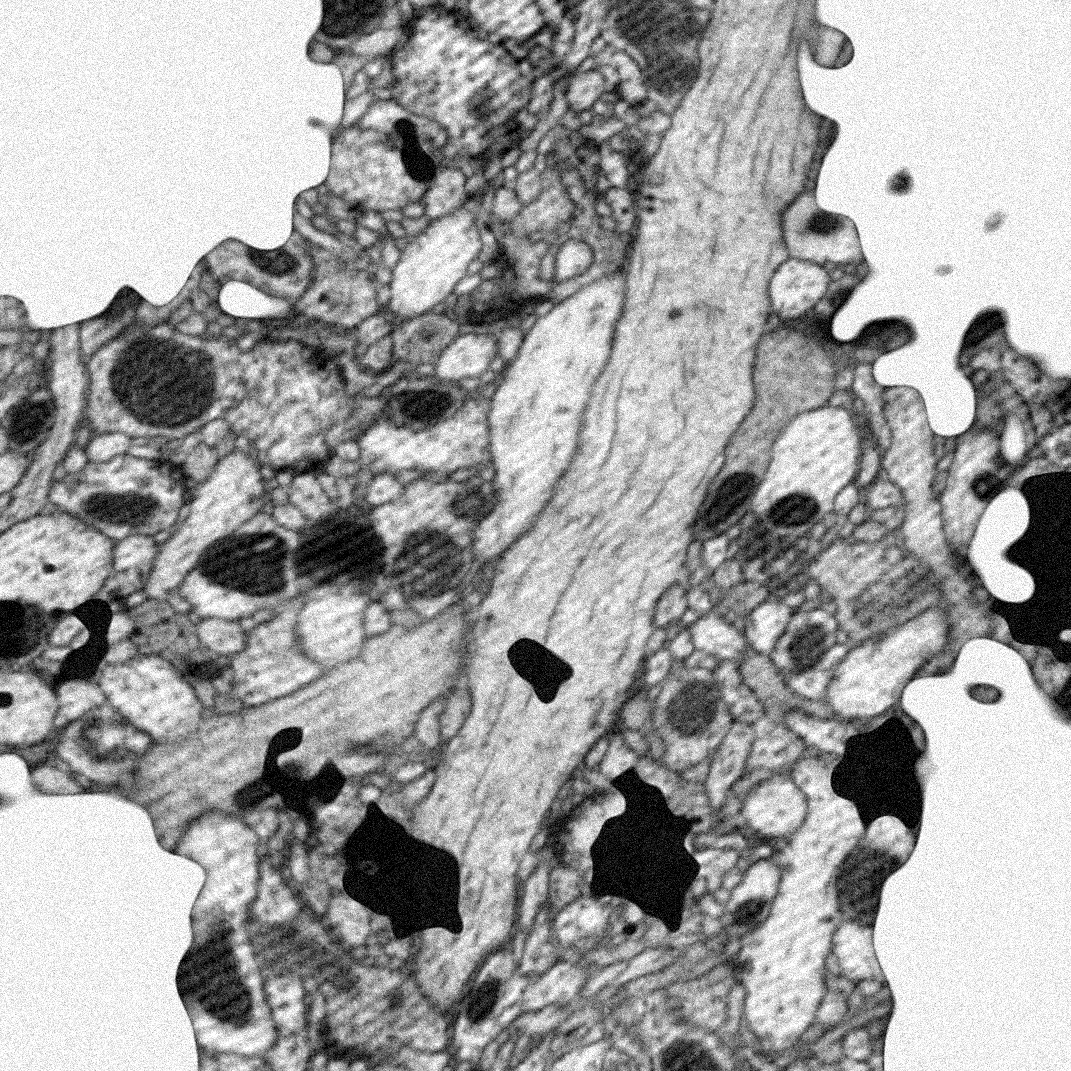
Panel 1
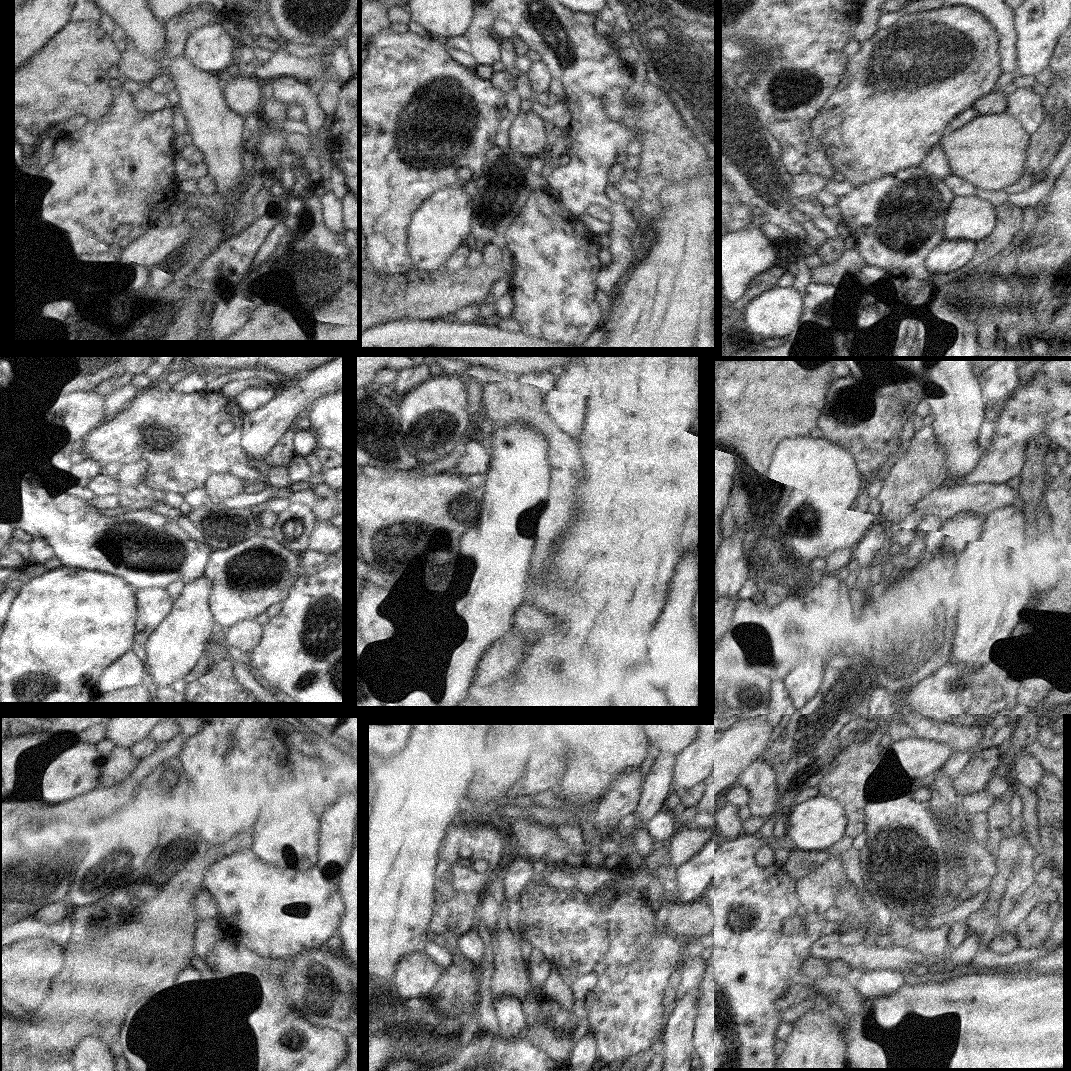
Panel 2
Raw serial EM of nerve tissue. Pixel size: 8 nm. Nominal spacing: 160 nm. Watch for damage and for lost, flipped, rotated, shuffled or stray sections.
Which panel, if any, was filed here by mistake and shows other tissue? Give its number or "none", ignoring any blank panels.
none

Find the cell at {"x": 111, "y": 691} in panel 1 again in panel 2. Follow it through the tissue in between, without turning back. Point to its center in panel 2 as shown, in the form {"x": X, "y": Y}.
{"x": 242, "y": 752}

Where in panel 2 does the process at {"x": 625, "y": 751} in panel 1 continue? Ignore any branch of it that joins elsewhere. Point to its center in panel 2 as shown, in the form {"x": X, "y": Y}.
{"x": 672, "y": 648}

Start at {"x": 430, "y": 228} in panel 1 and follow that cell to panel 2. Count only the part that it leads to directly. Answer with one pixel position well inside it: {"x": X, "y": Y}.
{"x": 440, "y": 225}

